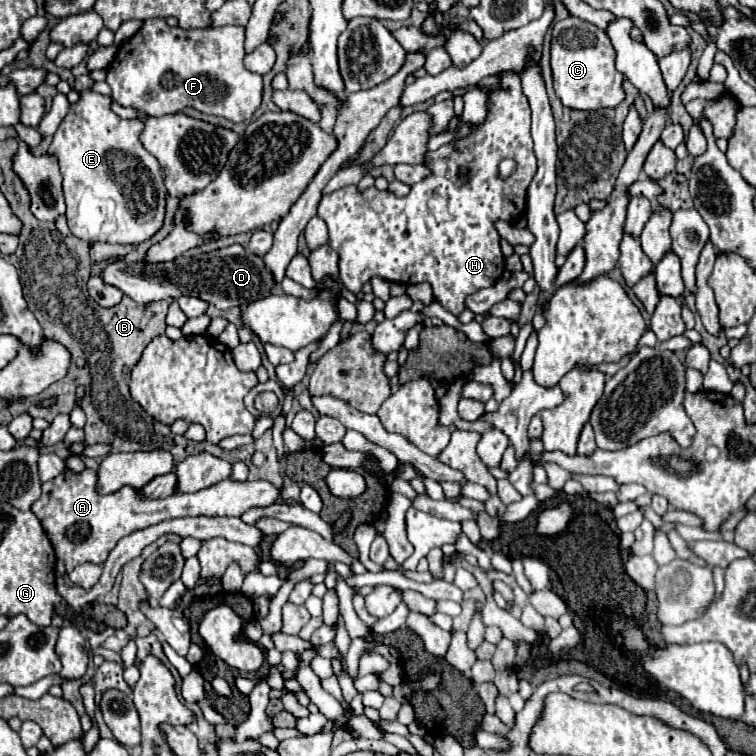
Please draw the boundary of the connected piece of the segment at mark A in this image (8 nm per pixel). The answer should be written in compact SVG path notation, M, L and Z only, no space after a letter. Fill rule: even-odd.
M84 469L80 473L62 471L62 475L58 475L56 479L42 483L42 495L32 503L32 511L40 519L54 547L56 559L60 559L66 565L66 573L70 573L76 565L86 561L102 565L116 543L138 529L146 529L174 517L240 517L250 507L272 505L278 499L278 493L280 489L270 481L260 479L236 483L232 479L226 479L198 493L174 493L166 499L144 499L134 487L122 487L114 493L102 495L96 491L96 471Z

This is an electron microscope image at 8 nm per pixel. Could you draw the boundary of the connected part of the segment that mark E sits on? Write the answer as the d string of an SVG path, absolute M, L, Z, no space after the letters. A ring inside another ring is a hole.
M82 91L80 99L70 105L68 115L54 133L48 151L58 157L60 173L64 177L64 197L68 205L66 217L70 231L88 242L138 245L150 239L150 235L154 235L162 225L166 187L158 161L138 141L144 125L138 119L120 119L114 111L110 111L110 103L110 97L94 91Z

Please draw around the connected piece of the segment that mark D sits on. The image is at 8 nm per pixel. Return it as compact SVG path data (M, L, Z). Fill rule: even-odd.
M230 245L224 249L202 253L196 259L178 257L174 261L156 263L156 265L150 265L144 261L138 261L138 263L116 261L104 269L102 279L118 287L124 295L132 297L140 305L168 299L168 297L178 299L180 295L194 297L194 287L196 287L198 297L206 303L216 305L218 309L230 309L230 307L242 307L242 305L254 303L258 299L264 299L266 295L272 295L276 287L274 277L270 275L270 269L262 263L262 257L250 253L242 245Z

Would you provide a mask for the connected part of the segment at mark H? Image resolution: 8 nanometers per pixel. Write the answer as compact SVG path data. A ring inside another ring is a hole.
M502 73L500 85L504 85L506 91L488 93L488 97L490 97L490 113L488 113L486 121L484 121L482 125L476 125L474 131L472 131L466 139L448 143L448 145L440 147L438 151L430 151L426 157L428 157L428 167L432 167L432 171L434 171L432 177L426 177L426 179L422 179L420 183L412 185L412 189L410 189L410 193L408 193L406 197L396 197L396 195L392 195L390 191L378 191L376 187L370 187L370 189L366 189L364 193L358 193L354 185L342 187L342 189L338 189L338 191L334 191L334 193L322 197L322 201L320 201L320 205L318 205L318 217L328 225L328 231L330 231L330 243L328 243L328 245L330 245L334 251L338 251L338 255L340 255L340 275L338 275L338 277L342 279L342 283L344 283L346 289L350 289L352 293L360 293L362 285L364 285L370 277L374 277L374 275L378 275L378 277L382 277L382 279L386 279L386 281L396 281L396 283L404 283L404 285L412 285L412 283L418 283L418 281L428 281L428 283L432 285L432 289L434 289L434 299L436 299L446 311L450 311L452 315L458 317L458 315L466 309L466 297L468 297L468 295L472 295L472 293L478 291L478 289L484 289L484 287L494 285L494 283L502 277L502 273L504 273L504 255L502 255L502 251L500 251L500 235L498 235L498 231L496 231L496 227L494 227L494 221L496 221L496 219L504 219L504 221L512 223L512 221L516 221L520 215L524 215L524 209L526 209L526 189L528 189L530 179L534 177L534 171L536 171L536 155L534 155L532 137L530 137L530 107L528 107L526 95L522 93L520 77L518 77L516 73ZM506 157L510 157L510 159L516 161L516 171L514 171L514 175L510 175L506 181L502 181L502 179L496 177L496 173L498 173L498 163L500 163L502 159L506 159Z

